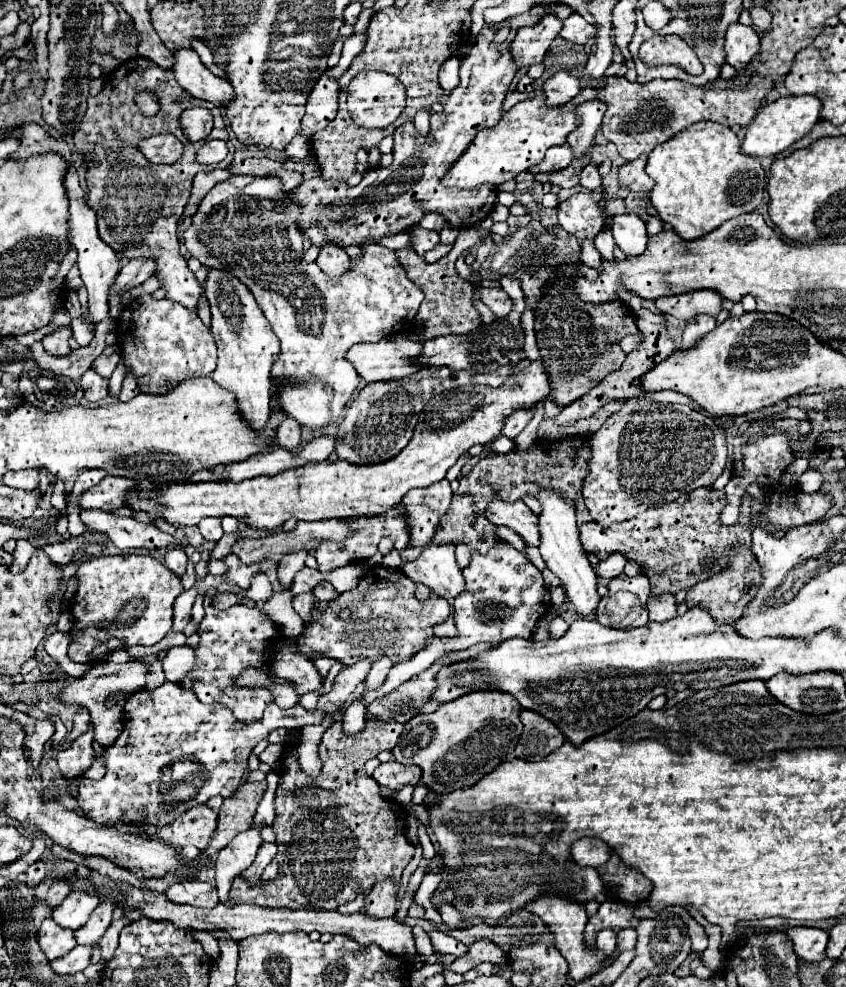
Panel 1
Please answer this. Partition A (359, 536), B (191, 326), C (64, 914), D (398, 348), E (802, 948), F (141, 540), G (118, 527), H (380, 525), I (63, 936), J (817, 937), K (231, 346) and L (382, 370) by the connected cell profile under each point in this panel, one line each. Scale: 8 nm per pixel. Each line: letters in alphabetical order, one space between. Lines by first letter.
A H
B
C
D L
E J
F G
I
K

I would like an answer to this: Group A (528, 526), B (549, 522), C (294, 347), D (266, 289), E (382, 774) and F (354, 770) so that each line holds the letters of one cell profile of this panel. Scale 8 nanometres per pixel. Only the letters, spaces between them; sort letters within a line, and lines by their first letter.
A
B
C D
E
F

